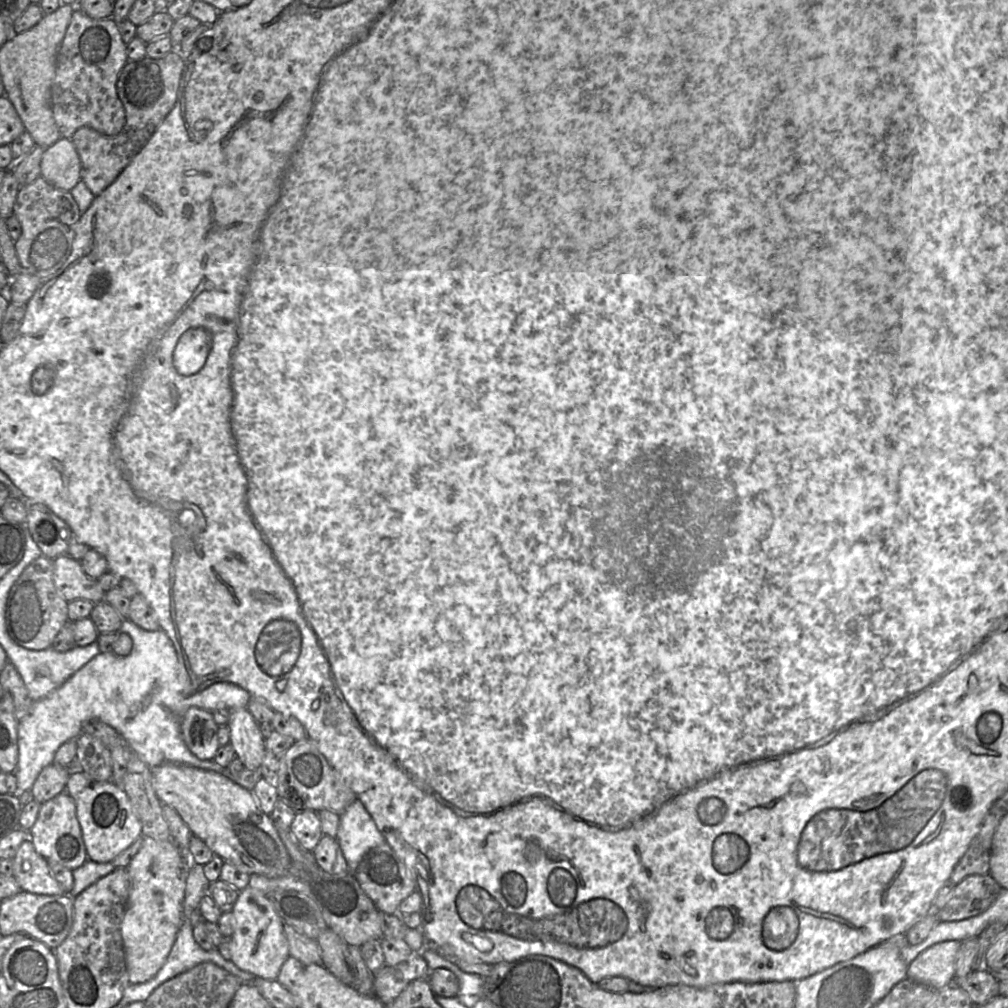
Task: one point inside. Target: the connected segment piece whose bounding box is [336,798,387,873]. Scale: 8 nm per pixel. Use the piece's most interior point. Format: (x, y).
(357, 833)

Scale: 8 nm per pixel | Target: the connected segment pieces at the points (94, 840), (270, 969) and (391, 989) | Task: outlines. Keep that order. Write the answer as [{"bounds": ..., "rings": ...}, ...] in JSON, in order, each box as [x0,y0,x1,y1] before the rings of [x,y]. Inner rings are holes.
[{"bounds":[65,772,142,862],"rings":[[[84,772],[69,775],[65,791],[73,798],[76,816],[81,827],[88,859],[99,862],[112,860],[142,836],[142,825],[132,804],[122,789],[113,781],[99,782]]]},{"bounds":[230,886,289,980],"rings":[[[246,886],[239,891],[232,908],[234,932],[230,942],[231,961],[242,971],[265,980],[276,980],[289,958],[289,943],[284,934],[284,922],[272,901],[260,890]]]},{"bounds":[374,952,430,1005],"rings":[[[413,952],[407,960],[395,966],[384,965],[374,973],[374,995],[385,1005],[391,1004],[412,981],[428,979],[430,969],[421,952]]]}]

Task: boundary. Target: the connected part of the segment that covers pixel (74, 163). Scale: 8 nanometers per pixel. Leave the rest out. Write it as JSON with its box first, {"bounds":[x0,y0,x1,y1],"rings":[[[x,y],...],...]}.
{"bounds":[40,137,81,192],"rings":[[[61,137],[46,148],[40,171],[48,183],[70,192],[81,180],[81,160],[72,140]]]}

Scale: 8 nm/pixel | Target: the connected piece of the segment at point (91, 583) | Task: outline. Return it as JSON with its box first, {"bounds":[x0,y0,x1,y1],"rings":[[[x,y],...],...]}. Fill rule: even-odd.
{"bounds":[53,555,105,604],"rings":[[[68,555],[53,560],[53,582],[58,594],[67,602],[82,599],[93,604],[104,601],[105,592],[97,579],[88,577],[80,562]]]}

